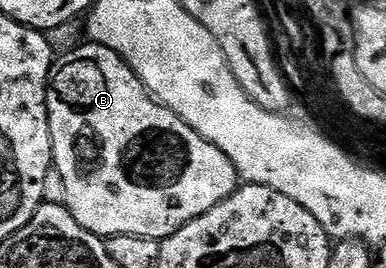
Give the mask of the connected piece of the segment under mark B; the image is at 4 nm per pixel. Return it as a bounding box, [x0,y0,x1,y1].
[47,42,240,242]

